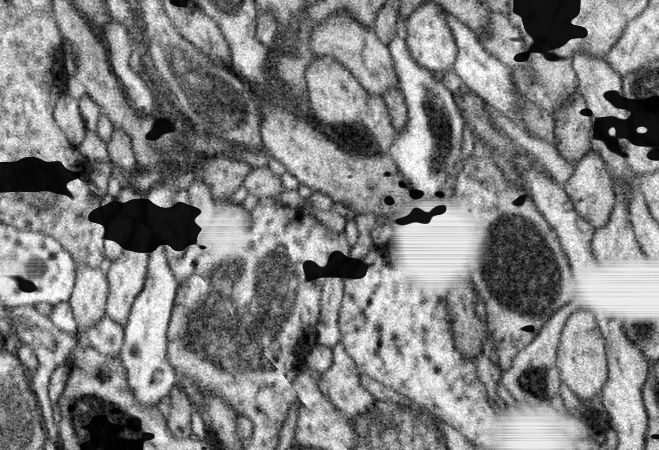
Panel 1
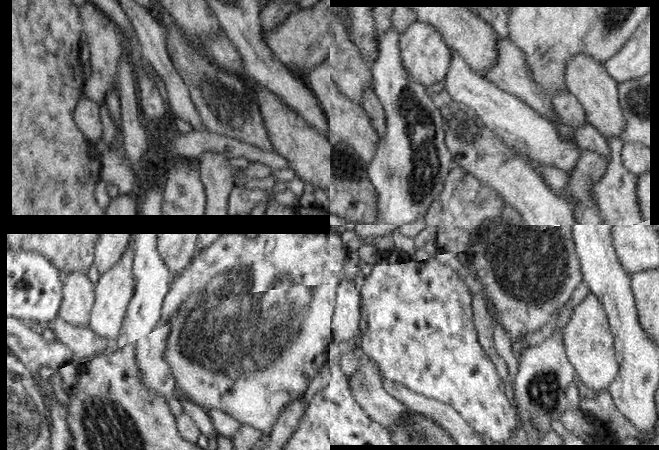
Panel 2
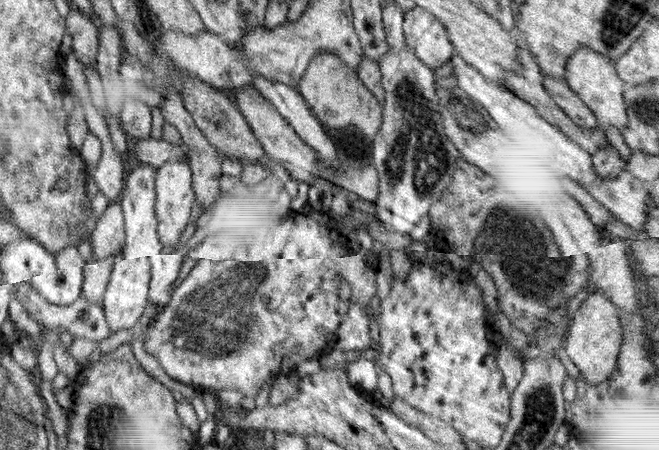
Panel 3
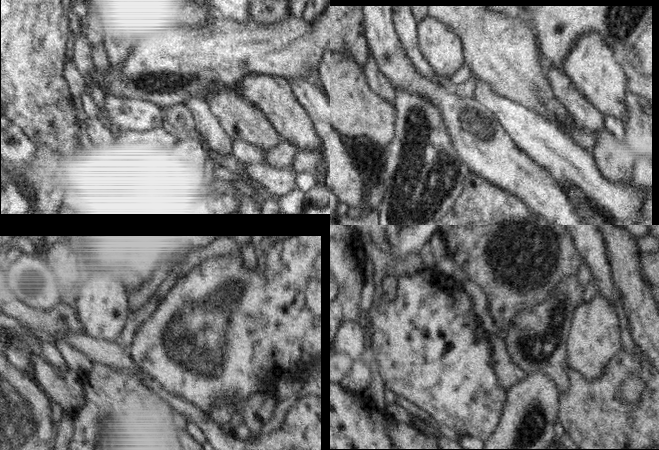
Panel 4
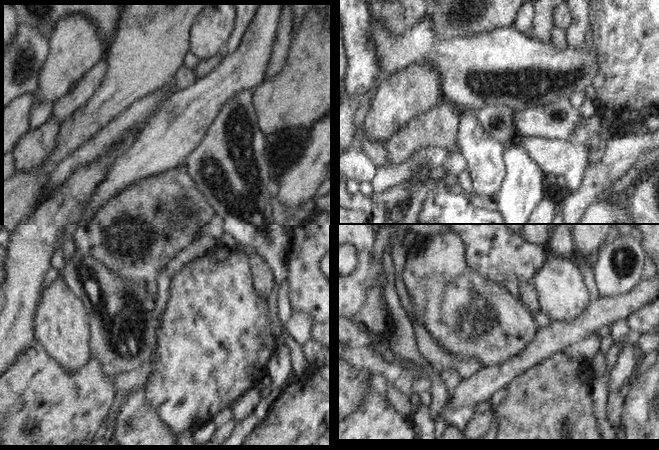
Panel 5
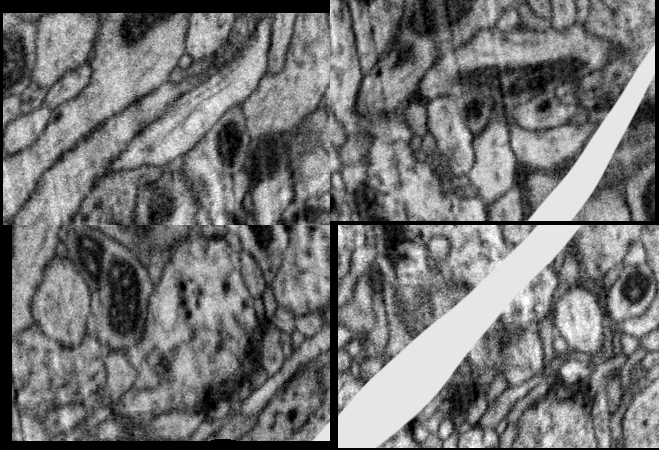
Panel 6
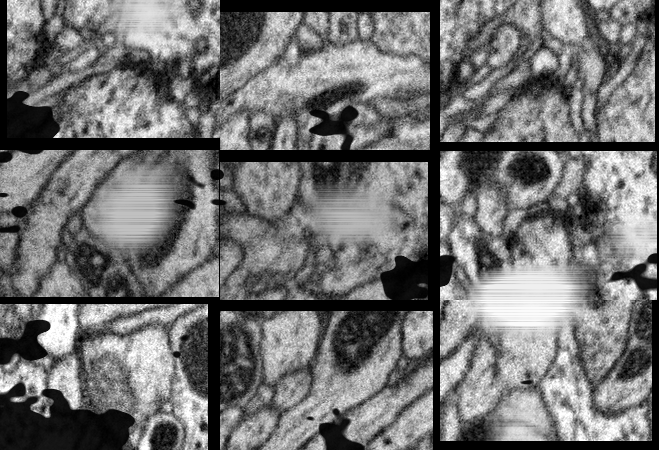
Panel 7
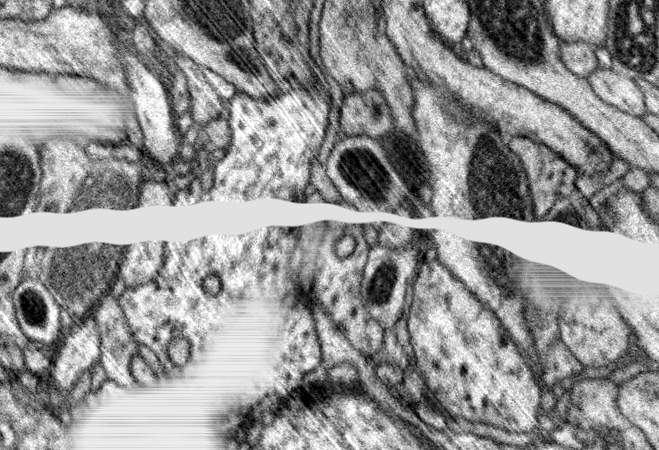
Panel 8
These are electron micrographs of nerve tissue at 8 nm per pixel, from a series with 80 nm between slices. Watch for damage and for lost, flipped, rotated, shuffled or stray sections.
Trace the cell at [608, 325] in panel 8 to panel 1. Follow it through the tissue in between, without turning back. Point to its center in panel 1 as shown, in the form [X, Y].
[582, 356]

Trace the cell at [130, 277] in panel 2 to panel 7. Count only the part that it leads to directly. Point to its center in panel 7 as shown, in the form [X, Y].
[562, 16]

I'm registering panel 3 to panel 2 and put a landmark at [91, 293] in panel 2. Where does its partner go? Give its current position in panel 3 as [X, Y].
[110, 275]

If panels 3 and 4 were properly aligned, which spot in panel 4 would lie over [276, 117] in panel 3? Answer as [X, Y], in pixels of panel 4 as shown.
[292, 105]

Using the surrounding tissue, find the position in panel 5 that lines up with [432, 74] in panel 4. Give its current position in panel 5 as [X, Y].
[219, 62]

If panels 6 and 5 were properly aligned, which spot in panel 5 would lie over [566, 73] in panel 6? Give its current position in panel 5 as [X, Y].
[582, 79]

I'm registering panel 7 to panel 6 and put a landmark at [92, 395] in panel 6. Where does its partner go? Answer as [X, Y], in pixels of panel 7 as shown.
[298, 275]

